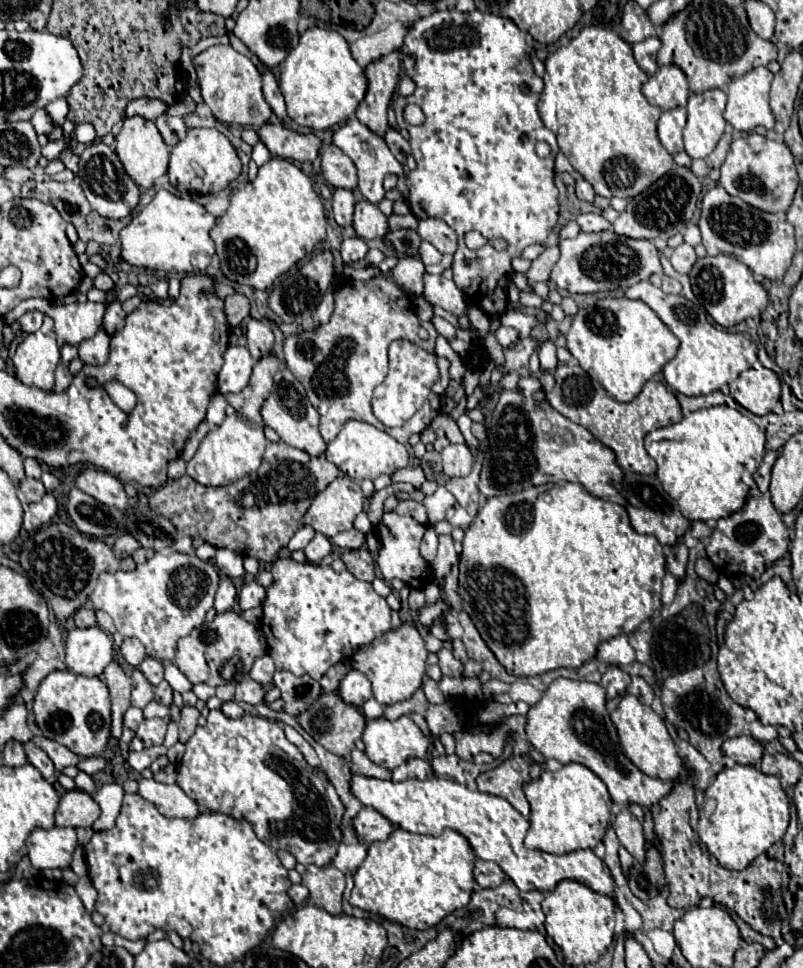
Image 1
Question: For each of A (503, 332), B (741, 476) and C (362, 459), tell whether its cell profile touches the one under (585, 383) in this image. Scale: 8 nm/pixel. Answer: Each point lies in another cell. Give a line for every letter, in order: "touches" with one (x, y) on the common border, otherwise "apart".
A: apart
B: touches (649, 454)
C: apart

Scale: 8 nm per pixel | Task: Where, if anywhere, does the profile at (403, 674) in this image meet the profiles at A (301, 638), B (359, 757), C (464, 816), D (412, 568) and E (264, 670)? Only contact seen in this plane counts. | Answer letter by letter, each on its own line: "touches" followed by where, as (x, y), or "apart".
A: touches (369, 642)
B: apart
C: apart
D: apart
E: apart

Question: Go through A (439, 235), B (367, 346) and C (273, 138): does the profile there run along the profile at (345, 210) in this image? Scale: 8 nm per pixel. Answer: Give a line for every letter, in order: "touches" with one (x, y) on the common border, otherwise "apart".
A: apart
B: apart
C: apart

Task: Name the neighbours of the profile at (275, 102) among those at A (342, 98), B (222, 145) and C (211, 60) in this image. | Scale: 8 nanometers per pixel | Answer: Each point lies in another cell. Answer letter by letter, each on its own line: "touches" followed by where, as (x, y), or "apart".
A: touches (283, 97)
B: apart
C: touches (264, 96)

